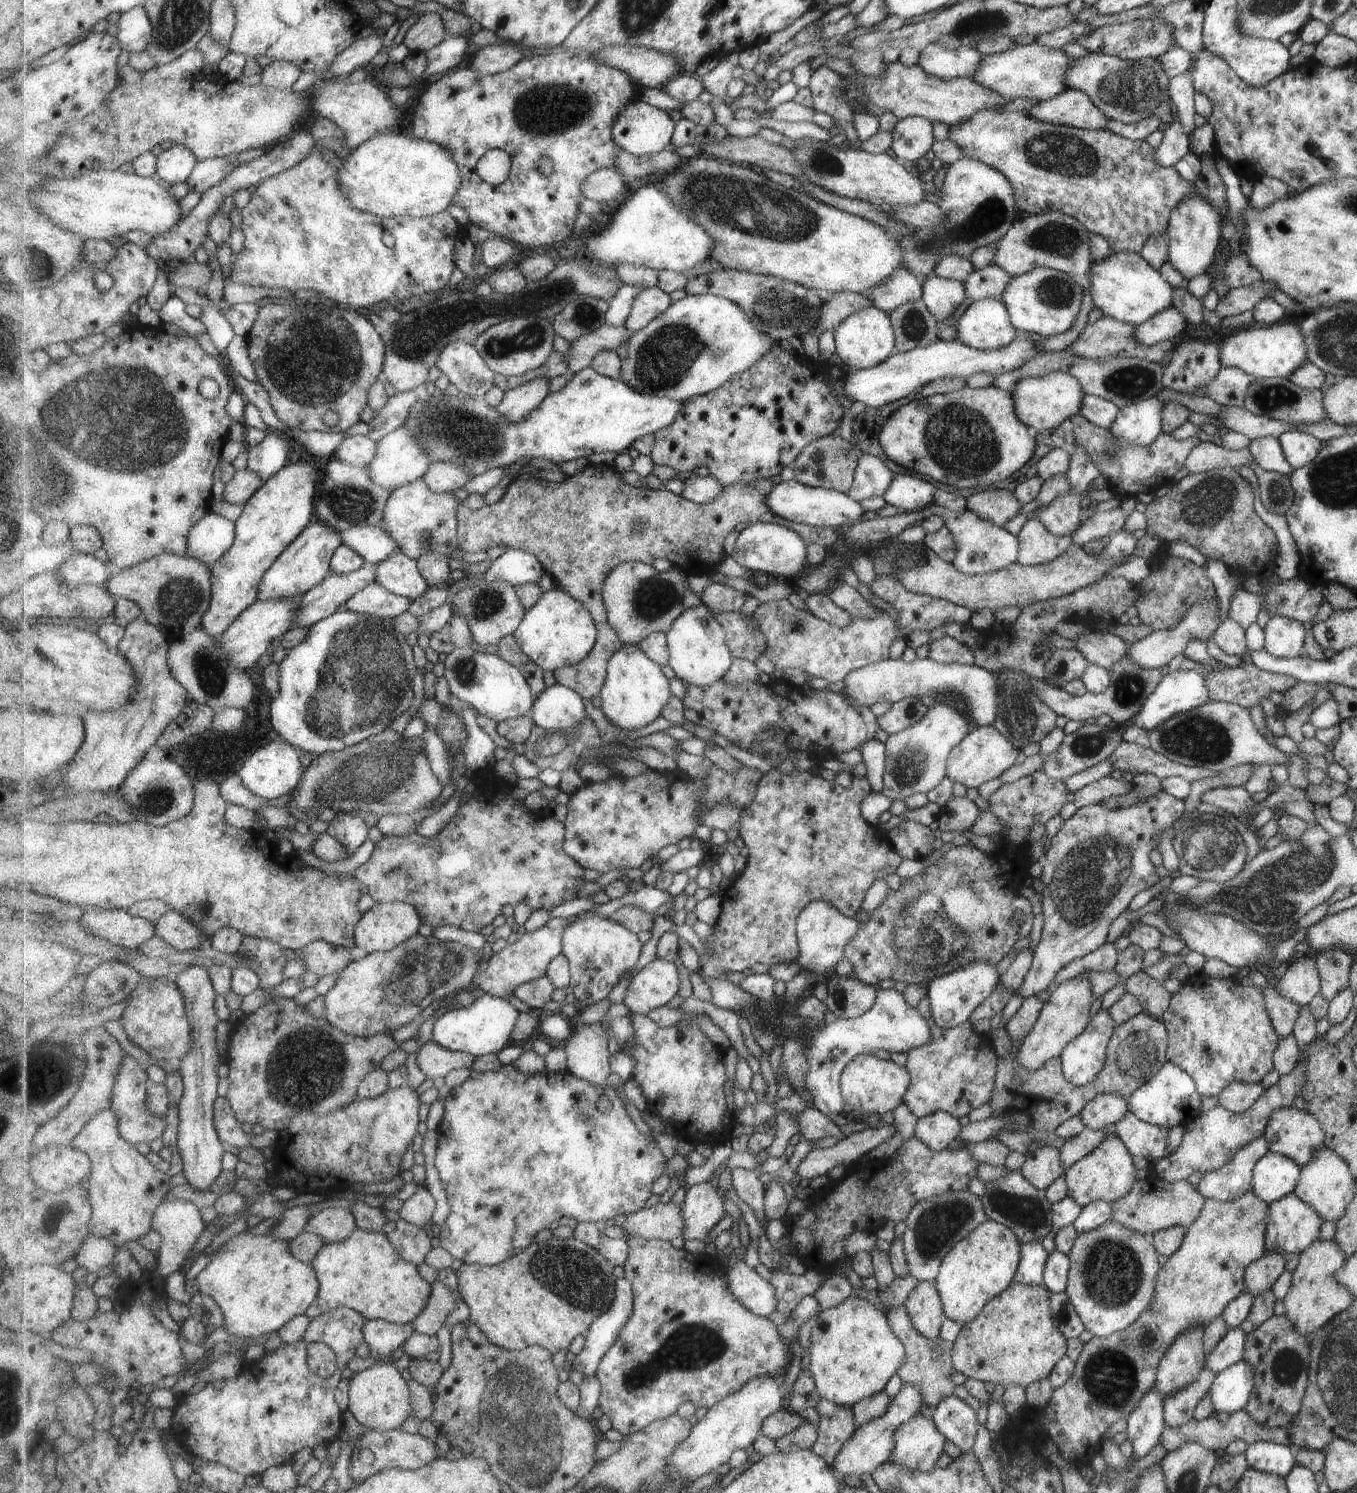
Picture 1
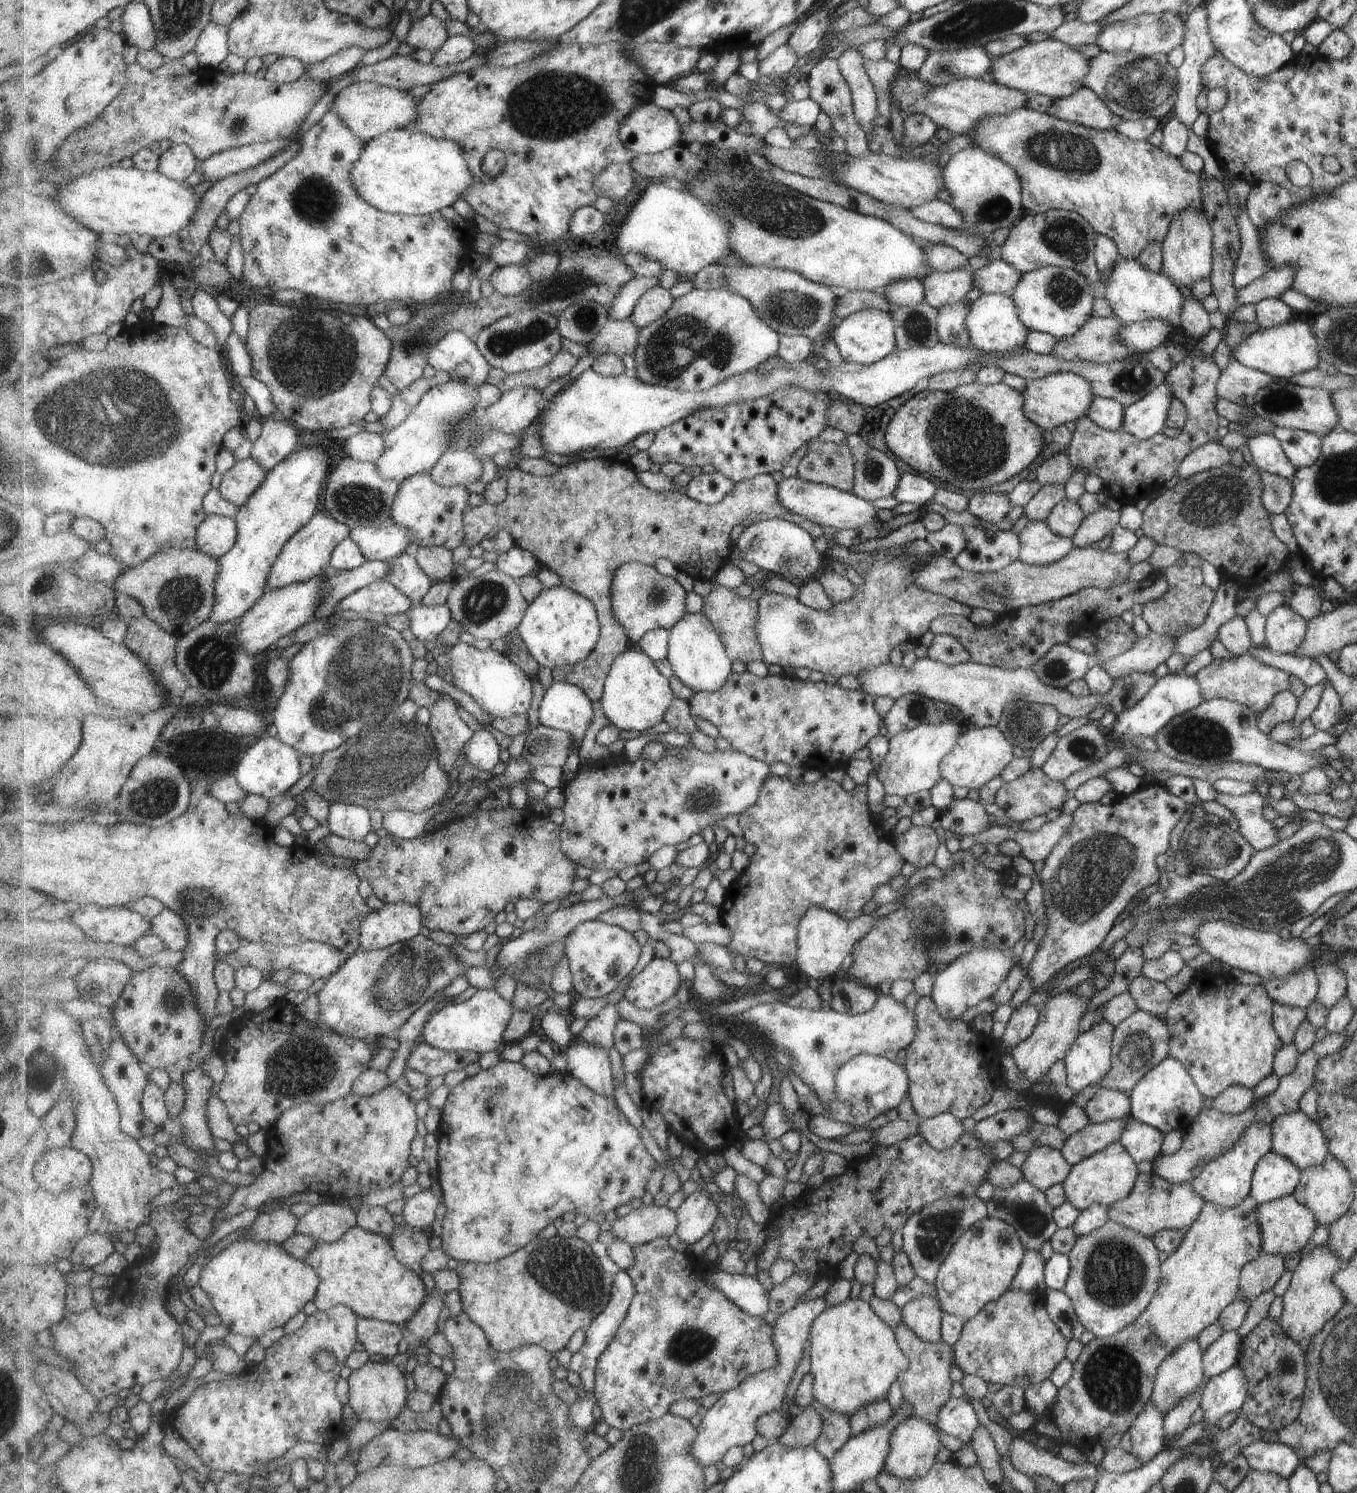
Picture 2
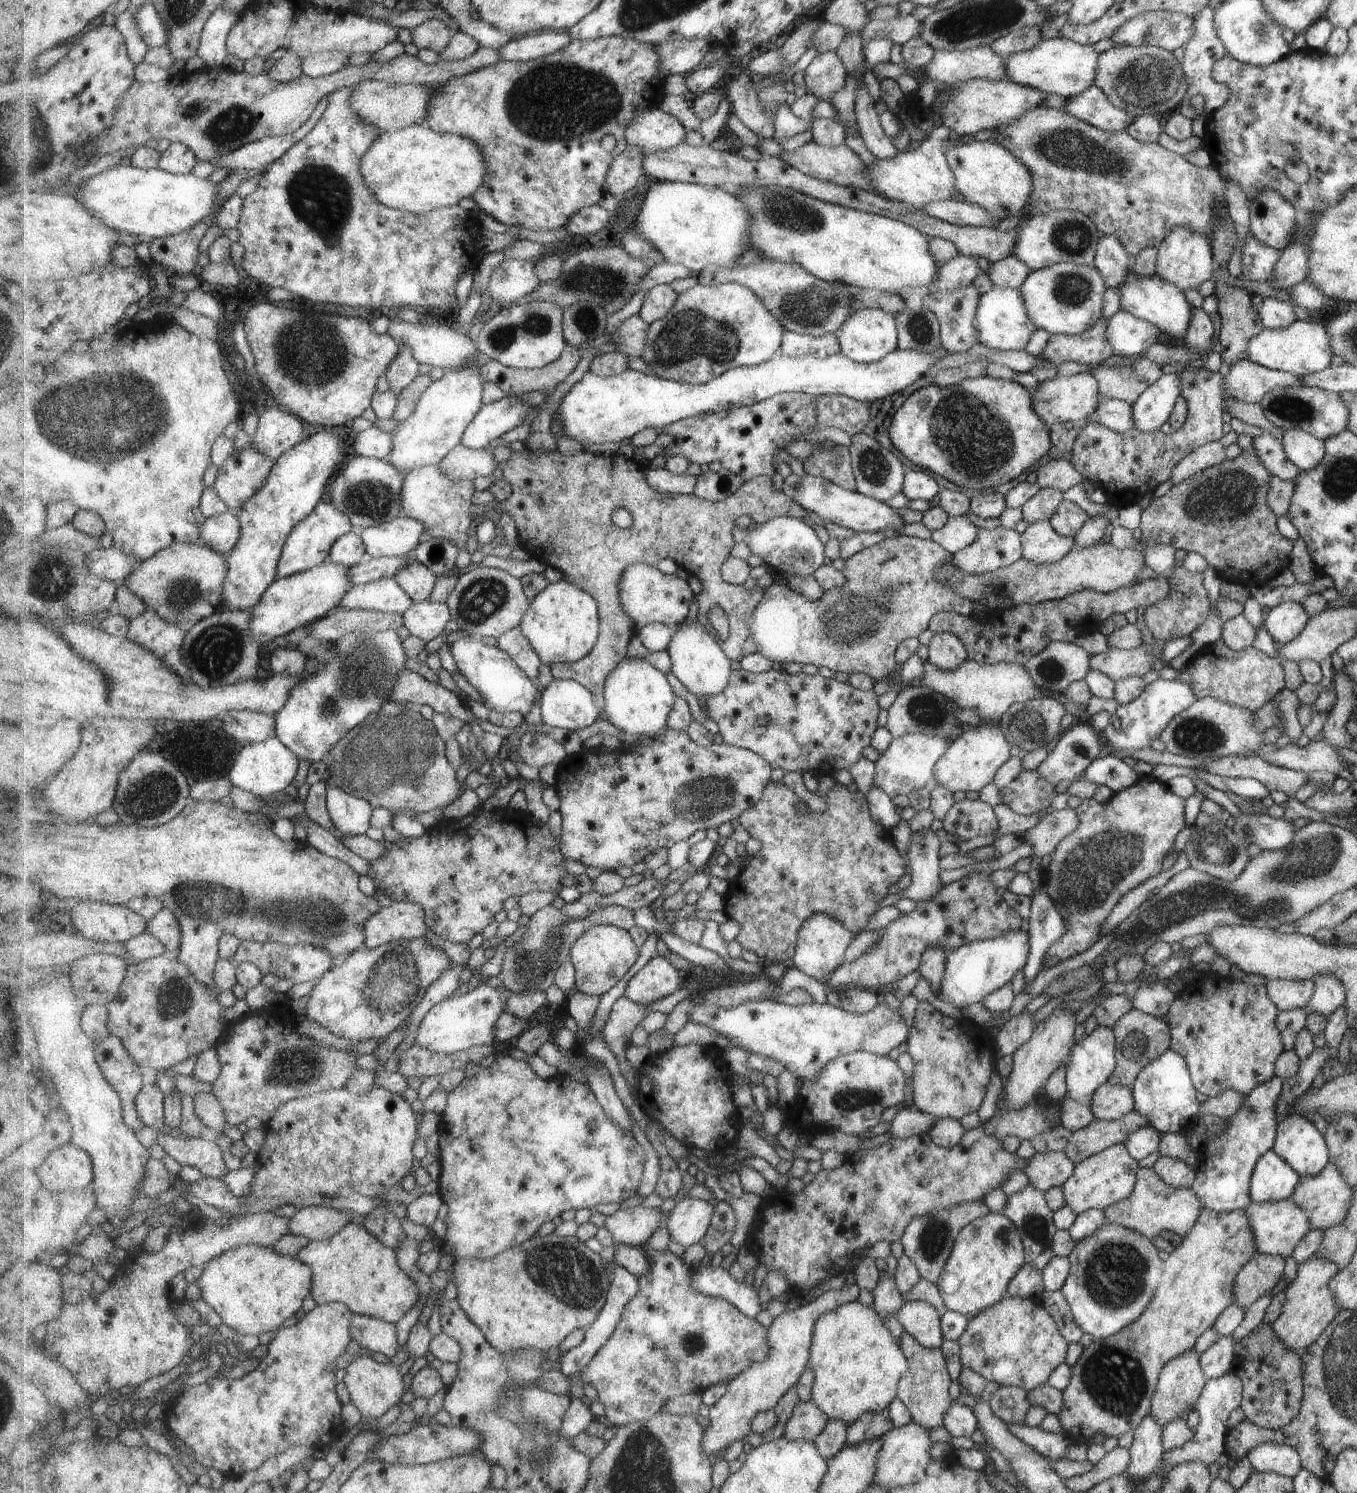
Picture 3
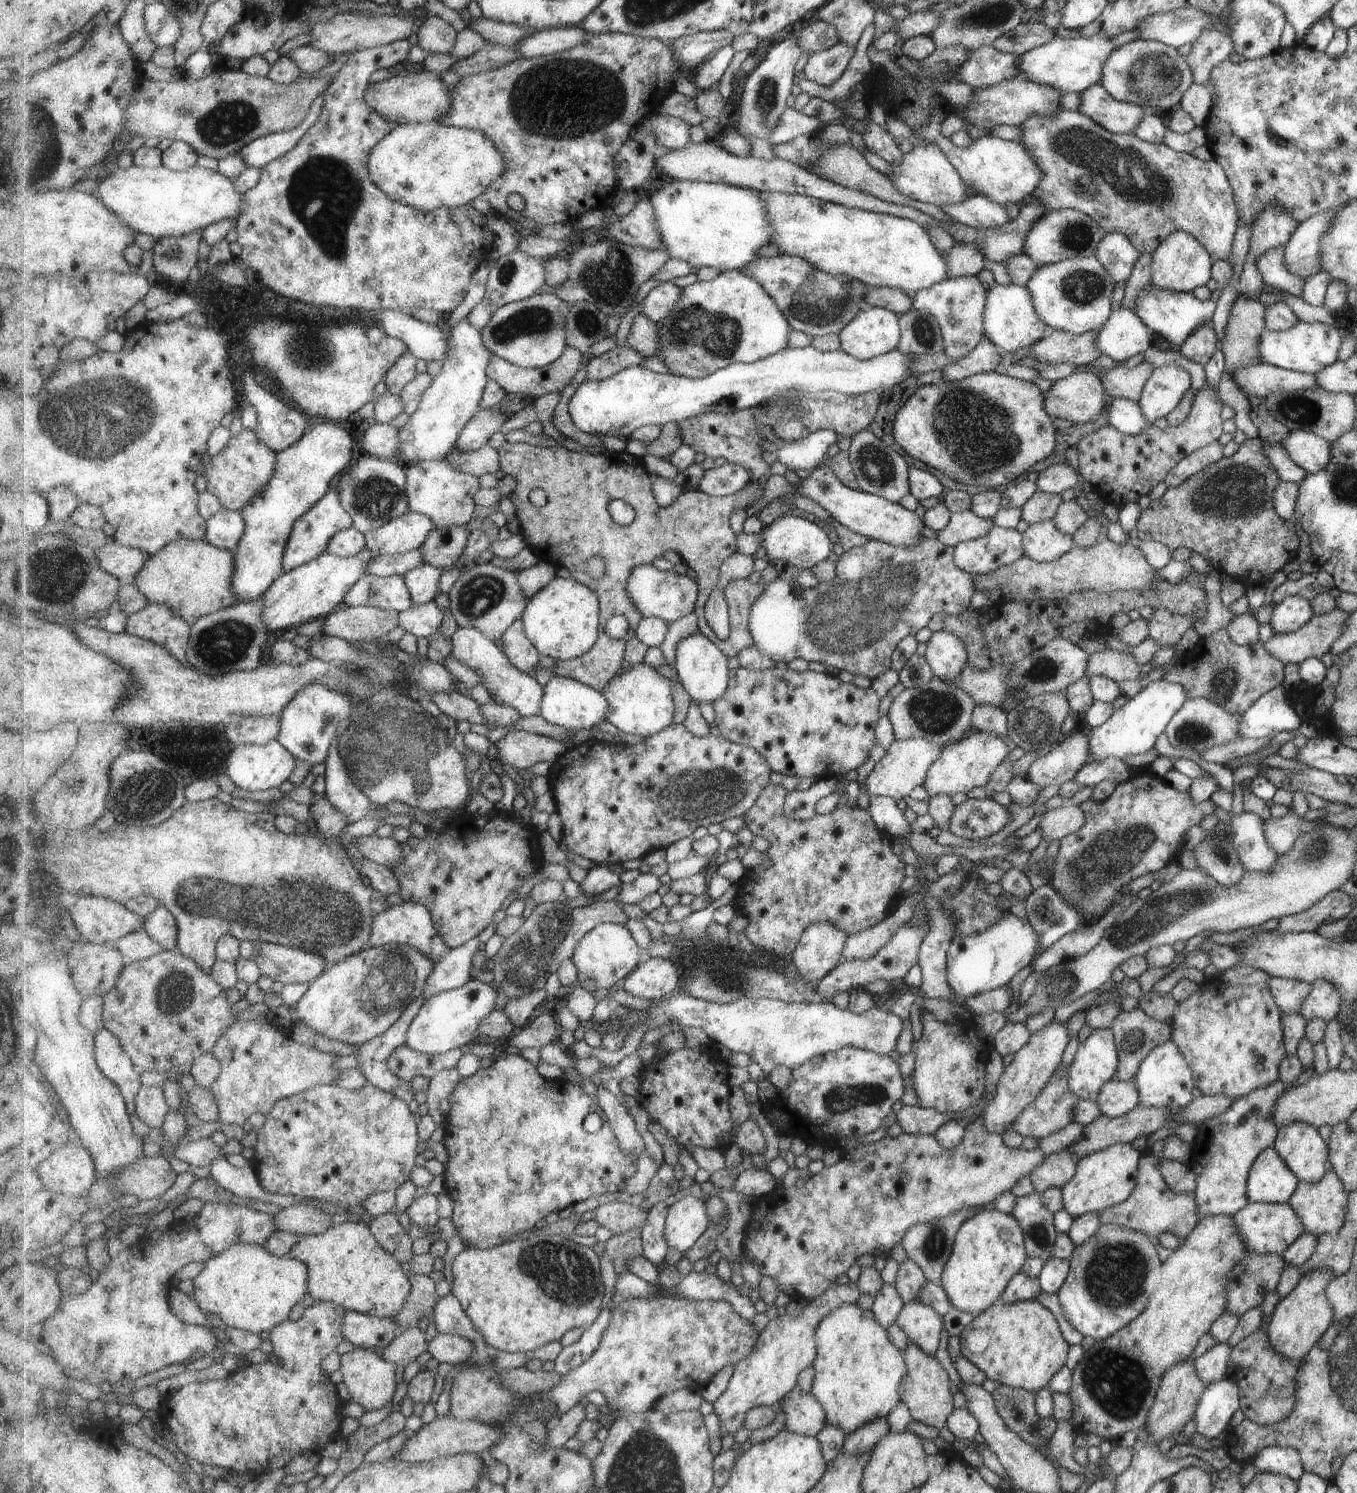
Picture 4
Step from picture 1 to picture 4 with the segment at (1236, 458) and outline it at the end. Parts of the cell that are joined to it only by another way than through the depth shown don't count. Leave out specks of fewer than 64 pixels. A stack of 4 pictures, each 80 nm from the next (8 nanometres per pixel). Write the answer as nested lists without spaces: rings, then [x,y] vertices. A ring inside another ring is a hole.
[[[1217,443],[1206,444],[1201,448],[1191,451],[1189,455],[1184,456],[1174,467],[1171,467],[1169,474],[1166,475],[1164,483],[1167,487],[1174,487],[1181,484],[1191,475],[1217,462],[1222,456],[1222,446]]]

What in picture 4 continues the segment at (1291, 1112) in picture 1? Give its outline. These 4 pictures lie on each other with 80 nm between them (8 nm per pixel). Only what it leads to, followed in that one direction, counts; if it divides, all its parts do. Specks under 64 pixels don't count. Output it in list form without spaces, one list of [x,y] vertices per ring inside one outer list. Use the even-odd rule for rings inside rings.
[[[1295,1121],[1277,1127],[1277,1138],[1272,1147],[1299,1181],[1317,1183],[1326,1174],[1329,1146],[1325,1145],[1314,1125]]]

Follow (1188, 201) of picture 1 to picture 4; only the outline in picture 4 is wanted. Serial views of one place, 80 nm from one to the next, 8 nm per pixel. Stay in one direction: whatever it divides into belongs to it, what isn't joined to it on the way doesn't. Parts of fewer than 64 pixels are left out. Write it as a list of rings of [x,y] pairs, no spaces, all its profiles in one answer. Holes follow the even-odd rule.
[[[1175,231],[1167,235],[1151,254],[1150,284],[1160,289],[1191,293],[1196,286],[1204,285],[1210,279],[1213,261],[1210,253],[1194,236],[1185,231]]]

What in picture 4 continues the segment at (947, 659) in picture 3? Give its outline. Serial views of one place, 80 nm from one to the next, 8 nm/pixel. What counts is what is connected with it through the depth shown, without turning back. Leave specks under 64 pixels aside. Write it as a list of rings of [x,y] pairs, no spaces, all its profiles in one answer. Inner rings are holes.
[[[932,632],[925,644],[924,659],[930,666],[933,677],[939,680],[953,682],[969,663],[966,645],[950,632]]]

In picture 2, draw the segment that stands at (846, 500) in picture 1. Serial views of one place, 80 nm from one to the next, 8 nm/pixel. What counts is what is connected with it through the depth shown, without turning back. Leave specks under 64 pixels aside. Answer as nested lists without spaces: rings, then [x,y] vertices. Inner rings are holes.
[[[797,476],[794,478],[784,478],[779,482],[779,502],[785,510],[790,510],[796,515],[807,517],[809,520],[829,528],[857,528],[875,522],[877,509],[871,505],[871,502],[856,497],[848,491],[840,491],[827,485],[812,483]]]

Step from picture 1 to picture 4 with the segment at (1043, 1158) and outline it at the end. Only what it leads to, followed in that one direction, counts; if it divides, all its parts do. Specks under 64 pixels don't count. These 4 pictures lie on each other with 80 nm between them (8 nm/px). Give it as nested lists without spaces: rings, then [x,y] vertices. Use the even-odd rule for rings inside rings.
[[[1057,1150],[1049,1153],[1046,1159],[1030,1172],[1029,1178],[1038,1193],[1049,1187],[1061,1189],[1073,1178],[1076,1168],[1077,1164],[1069,1152]]]

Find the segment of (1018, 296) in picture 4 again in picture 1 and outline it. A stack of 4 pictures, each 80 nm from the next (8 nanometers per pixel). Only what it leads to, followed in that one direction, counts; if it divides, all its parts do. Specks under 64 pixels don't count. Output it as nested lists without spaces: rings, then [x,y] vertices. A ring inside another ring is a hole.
[[[997,298],[973,301],[961,314],[955,328],[957,341],[980,351],[1001,348],[1009,344],[1017,334],[1014,326],[1010,323],[1006,305],[1001,300],[997,300]]]

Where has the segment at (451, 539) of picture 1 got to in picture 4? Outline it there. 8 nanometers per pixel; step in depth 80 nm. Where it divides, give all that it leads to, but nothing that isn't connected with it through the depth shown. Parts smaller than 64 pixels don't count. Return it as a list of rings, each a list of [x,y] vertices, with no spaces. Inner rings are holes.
[[[418,461],[406,467],[406,491],[410,502],[410,510],[422,515],[430,516],[436,528],[461,525],[472,525],[473,512],[475,512],[475,493],[480,489],[479,478],[471,473],[461,472],[449,461]]]

